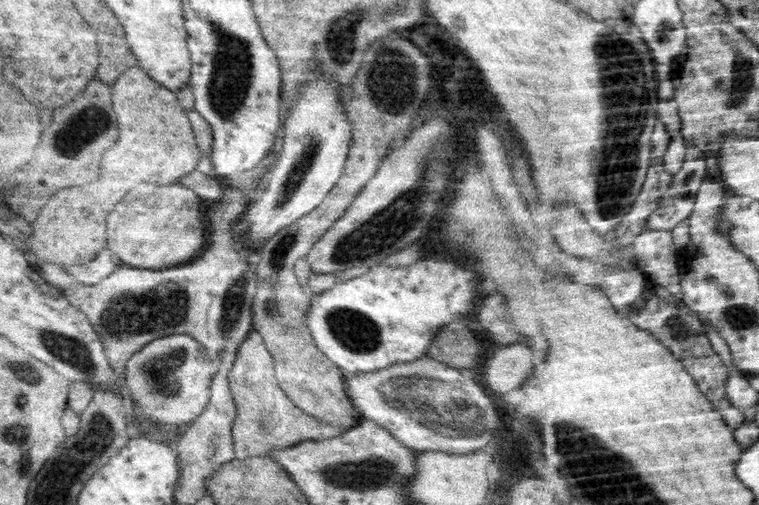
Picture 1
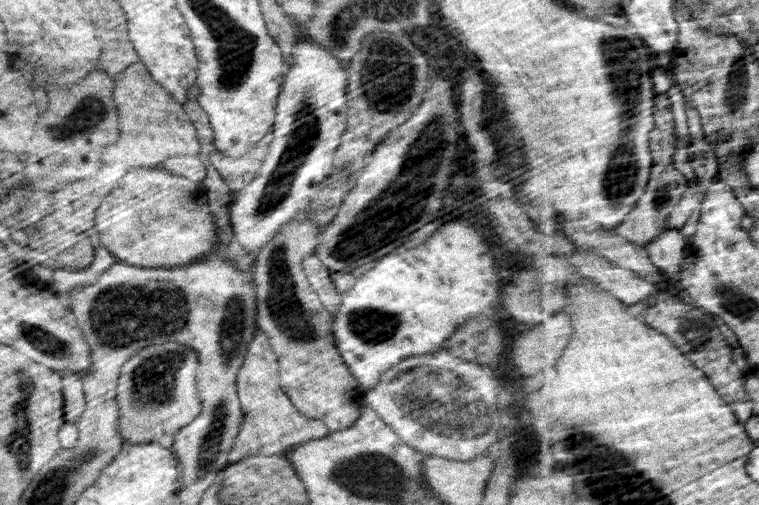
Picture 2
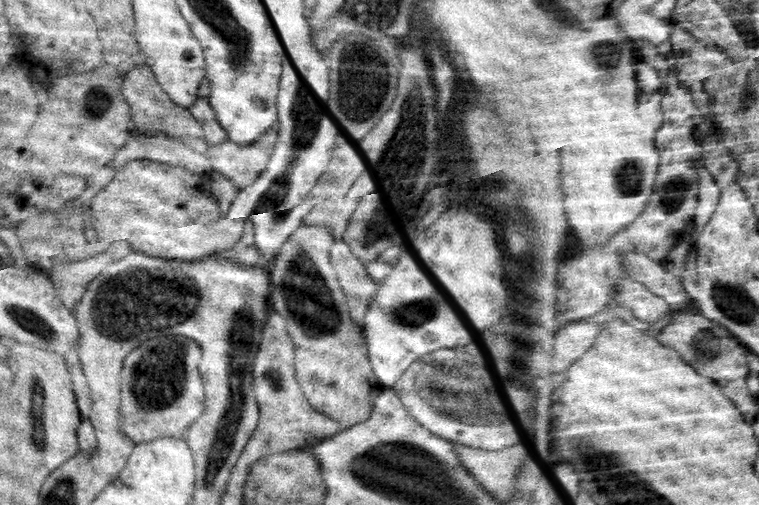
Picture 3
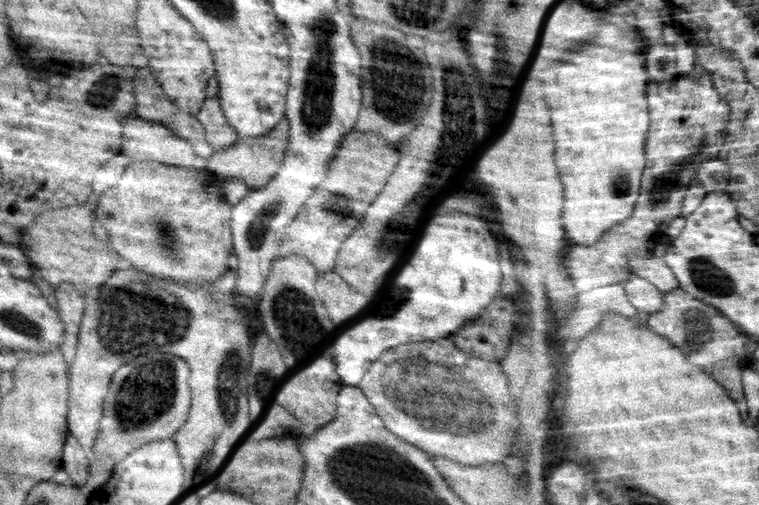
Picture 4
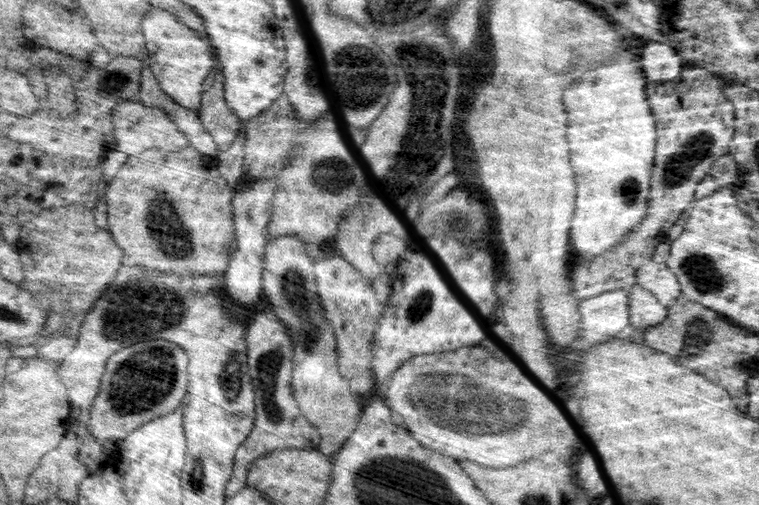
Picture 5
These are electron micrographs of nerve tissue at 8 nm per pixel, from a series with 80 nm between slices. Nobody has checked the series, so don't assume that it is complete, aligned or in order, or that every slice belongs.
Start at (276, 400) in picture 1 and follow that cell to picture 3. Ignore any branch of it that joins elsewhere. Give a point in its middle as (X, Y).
(286, 421)

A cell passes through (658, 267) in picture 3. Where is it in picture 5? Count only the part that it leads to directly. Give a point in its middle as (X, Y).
(656, 275)

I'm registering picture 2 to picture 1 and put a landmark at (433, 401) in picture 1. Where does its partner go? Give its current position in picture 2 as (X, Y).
(435, 397)

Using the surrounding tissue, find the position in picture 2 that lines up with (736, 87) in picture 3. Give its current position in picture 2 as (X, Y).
(725, 90)

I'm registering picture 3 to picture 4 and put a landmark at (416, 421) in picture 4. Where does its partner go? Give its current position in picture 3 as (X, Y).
(453, 416)

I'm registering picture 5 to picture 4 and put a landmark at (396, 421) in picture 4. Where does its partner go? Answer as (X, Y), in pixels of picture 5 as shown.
(414, 428)

